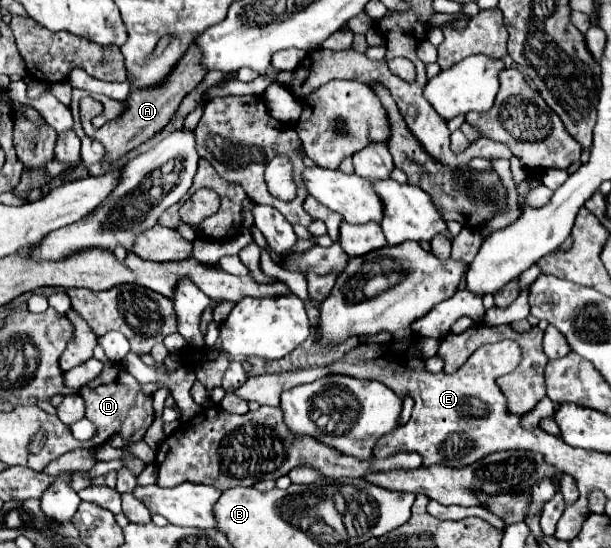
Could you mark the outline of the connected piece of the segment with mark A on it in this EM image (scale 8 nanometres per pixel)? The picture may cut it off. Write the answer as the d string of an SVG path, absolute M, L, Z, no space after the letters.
M195 43L189 47L189 51L185 53L185 57L177 63L177 67L173 69L173 73L167 77L167 81L155 89L135 89L127 95L125 103L127 103L127 111L123 111L123 115L119 115L119 119L107 121L101 129L93 129L91 119L99 115L99 111L103 111L103 105L99 101L95 101L93 97L83 97L79 101L79 113L81 113L81 125L83 131L97 139L103 147L105 147L105 155L107 159L103 159L105 163L113 163L117 159L121 159L127 151L139 147L141 143L149 141L155 133L159 133L175 115L175 111L179 109L181 101L185 95L189 95L205 77L207 71L203 71L203 67L199 67L199 47L195 47Z

